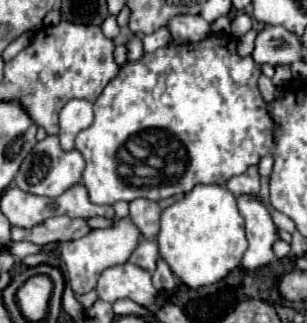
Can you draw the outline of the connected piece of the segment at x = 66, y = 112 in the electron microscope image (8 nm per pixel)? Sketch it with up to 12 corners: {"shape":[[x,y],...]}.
{"shape":[[71,99],[59,113],[59,141],[65,151],[93,123],[93,105]]}

